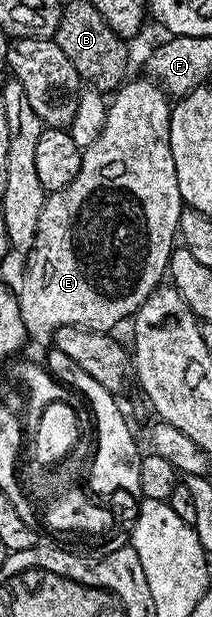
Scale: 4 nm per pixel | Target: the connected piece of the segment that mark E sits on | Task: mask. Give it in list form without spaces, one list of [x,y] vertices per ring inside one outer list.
[[[143,79],[144,81],[125,80],[119,89],[111,94],[106,108],[108,114],[104,120],[102,131],[94,143],[82,152],[82,167],[78,167],[78,175],[66,183],[58,191],[48,193],[44,199],[42,215],[38,215],[38,229],[32,249],[26,254],[28,266],[24,273],[28,281],[24,281],[18,288],[18,300],[20,303],[20,314],[24,324],[24,332],[29,338],[44,337],[51,338],[58,327],[63,325],[77,325],[79,329],[89,329],[95,333],[108,333],[115,325],[120,325],[129,320],[142,307],[142,303],[151,293],[156,290],[157,285],[165,280],[168,272],[168,261],[171,259],[172,251],[178,241],[179,219],[186,208],[182,195],[178,191],[178,171],[174,171],[174,155],[170,151],[170,131],[168,130],[168,119],[170,116],[170,98],[155,81]]]

